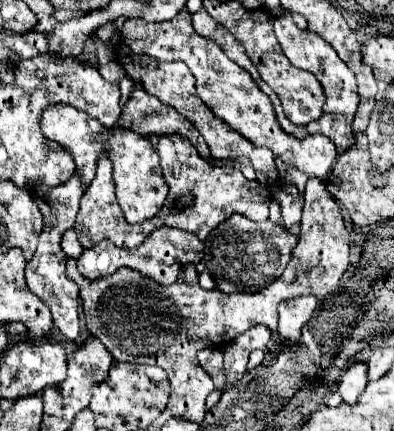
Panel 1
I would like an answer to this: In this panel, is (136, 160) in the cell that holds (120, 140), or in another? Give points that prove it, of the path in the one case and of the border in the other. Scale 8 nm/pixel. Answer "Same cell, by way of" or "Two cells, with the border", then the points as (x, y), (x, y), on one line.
Same cell, by way of (122, 151)

